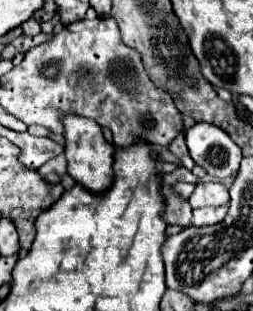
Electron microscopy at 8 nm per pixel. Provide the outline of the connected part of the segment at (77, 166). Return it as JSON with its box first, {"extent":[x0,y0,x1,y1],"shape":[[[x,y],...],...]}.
{"extent":[64,114,114,192],"shape":[[[64,114],[64,156],[68,160],[68,174],[92,192],[104,192],[112,184],[112,162],[114,162],[114,146],[108,144],[102,136],[102,128],[96,120],[78,116],[78,114]]]}

